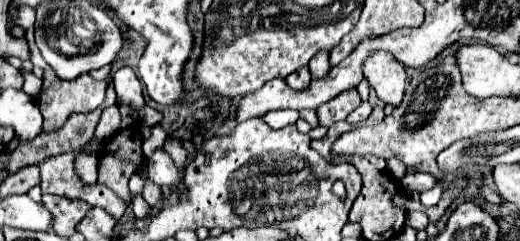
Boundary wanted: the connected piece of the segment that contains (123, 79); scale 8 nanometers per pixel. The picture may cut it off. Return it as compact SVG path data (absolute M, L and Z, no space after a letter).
M121 67L115 71L113 75L113 85L115 85L115 93L117 99L131 107L133 111L139 111L141 107L145 107L145 99L143 99L143 89L141 83L137 79L137 75L133 73L131 67Z

